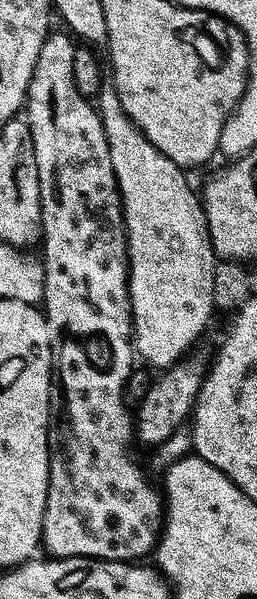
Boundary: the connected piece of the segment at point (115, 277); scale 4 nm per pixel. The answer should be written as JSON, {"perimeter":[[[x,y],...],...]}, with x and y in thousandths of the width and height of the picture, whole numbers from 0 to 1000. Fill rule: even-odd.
{"perimeter":[[[202,55],[183,60],[175,68],[175,82],[160,82],[160,95],[144,102],[144,115],[128,122],[128,135],[113,142],[113,155],[105,157],[105,177],[97,180],[97,204],[109,212],[121,214],[128,222],[128,255],[144,255],[144,282],[152,284],[152,294],[160,295],[160,349],[167,351],[167,391],[160,394],[163,404],[183,404],[183,414],[171,416],[167,426],[160,424],[163,437],[175,441],[175,457],[167,462],[167,506],[175,508],[175,524],[183,529],[183,541],[191,543],[191,556],[198,558],[198,588],[214,593],[214,616],[206,621],[206,679],[222,688],[222,705],[210,708],[198,721],[198,808],[191,810],[191,823],[183,825],[183,848],[175,850],[175,863],[167,865],[167,905],[163,912],[175,915],[187,928],[218,933],[412,933],[420,937],[556,937],[572,925],[599,922],[615,915],[619,902],[626,898],[626,888],[642,878],[642,833],[595,808],[572,801],[572,793],[556,788],[549,775],[525,768],[525,760],[510,751],[533,746],[533,699],[518,691],[514,681],[502,679],[490,669],[479,666],[479,659],[490,654],[494,638],[510,633],[518,621],[518,611],[510,604],[529,604],[533,594],[518,578],[518,554],[510,549],[510,491],[502,489],[502,476],[494,474],[502,464],[502,447],[494,442],[494,377],[479,374],[479,331],[463,321],[463,311],[455,309],[455,289],[440,289],[440,269],[432,267],[432,257],[424,255],[424,235],[409,229],[409,209],[401,207],[401,194],[385,190],[374,174],[346,169],[346,165],[319,159],[304,152],[300,135],[288,134],[288,95],[300,83],[300,72],[272,57]]]}

